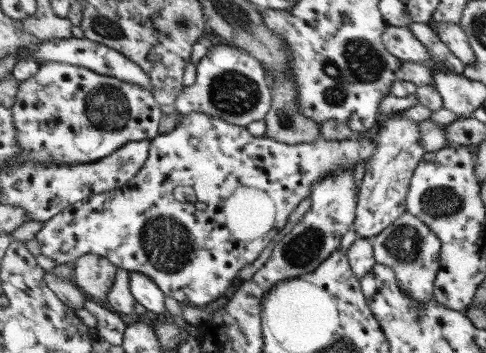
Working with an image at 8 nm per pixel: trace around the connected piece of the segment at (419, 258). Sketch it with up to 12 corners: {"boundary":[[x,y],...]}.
{"boundary":[[406,212],[373,239],[377,263],[425,304],[442,240]]}

